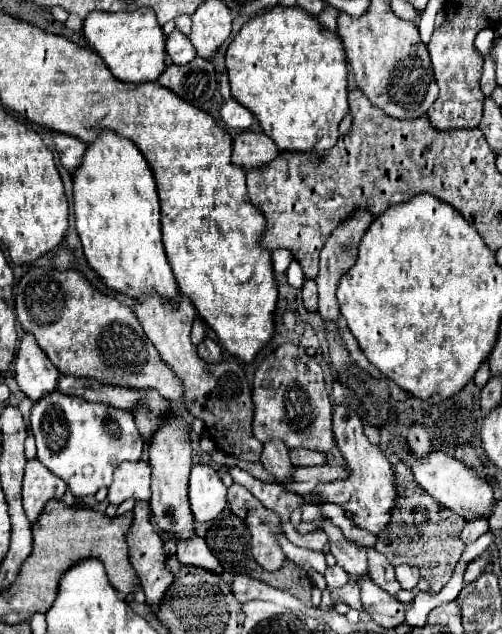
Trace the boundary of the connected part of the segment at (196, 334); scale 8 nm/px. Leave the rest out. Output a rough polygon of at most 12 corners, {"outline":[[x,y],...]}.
{"outline":[[197,318],[192,326],[191,341],[197,348],[204,339],[206,327]]}

